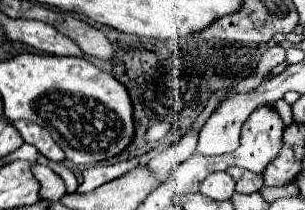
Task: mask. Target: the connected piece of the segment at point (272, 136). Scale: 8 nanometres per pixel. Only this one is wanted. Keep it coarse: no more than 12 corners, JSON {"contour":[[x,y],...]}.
{"contour":[[258,106],[238,150],[210,158],[212,172],[240,166],[262,174],[278,154],[284,122]]}

